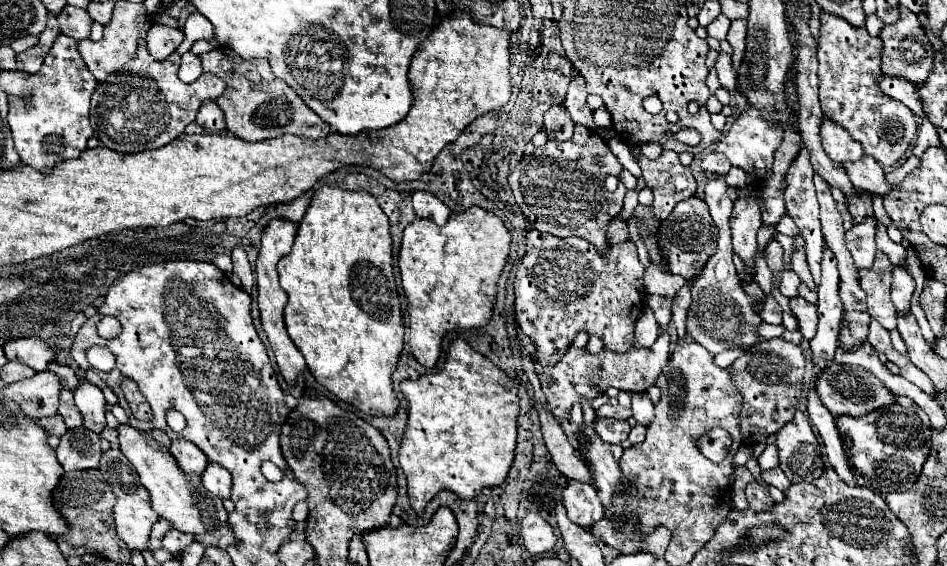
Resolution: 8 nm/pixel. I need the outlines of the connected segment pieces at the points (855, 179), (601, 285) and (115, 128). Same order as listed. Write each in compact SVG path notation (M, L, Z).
M864 155L862 161L844 165L844 169L850 175L850 181L856 185L856 189L864 189L868 193L878 195L886 195L894 189L894 185L886 183L886 173L882 165L878 165L878 161L874 161L874 157L870 155Z
M536 229L526 233L526 253L518 261L514 295L516 295L516 319L522 329L536 343L536 361L542 367L552 367L560 361L566 347L576 339L580 331L588 335L598 335L604 341L604 351L630 353L634 347L634 325L638 315L646 305L644 289L644 267L638 261L636 245L624 241L610 245L606 255L600 255L592 243L580 237L556 237L550 233L540 233Z
M142 43L138 57L130 61L126 69L112 73L110 81L104 81L92 93L90 123L94 135L112 151L138 153L164 147L196 119L202 101L218 99L226 89L226 83L210 73L202 73L194 83L182 83L178 79L180 55L174 53L164 61L154 61L144 45L146 43Z

